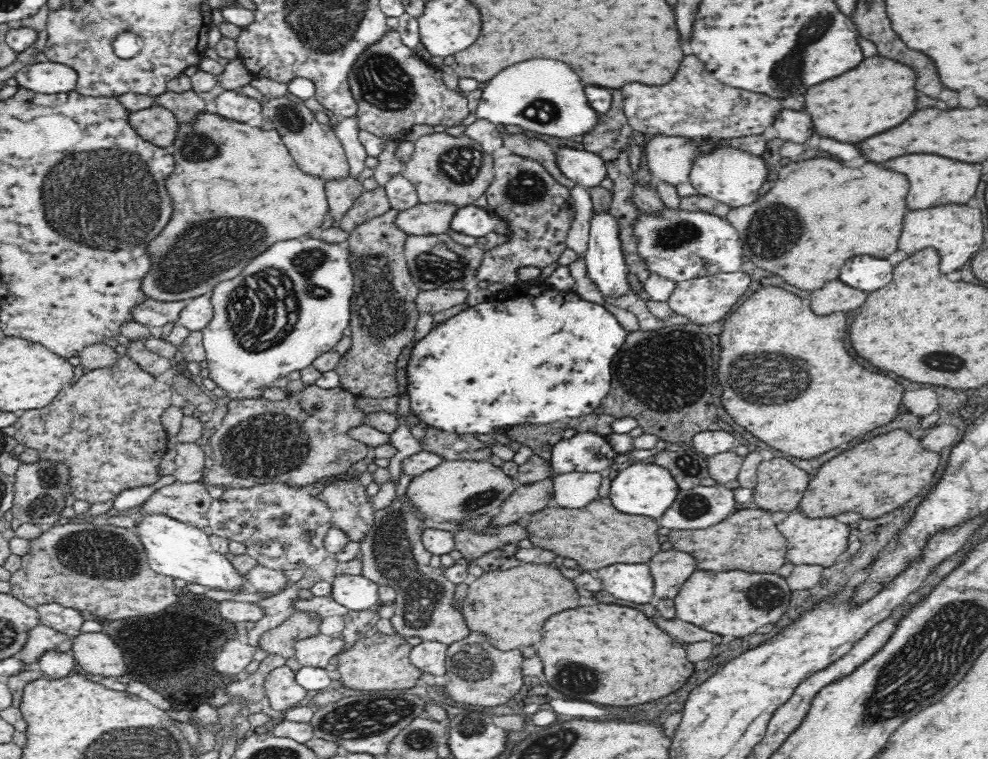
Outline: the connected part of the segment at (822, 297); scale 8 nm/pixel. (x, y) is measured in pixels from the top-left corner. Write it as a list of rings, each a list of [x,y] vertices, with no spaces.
[[[834,280],[812,291],[808,297],[808,304],[814,314],[826,316],[836,310],[847,312],[856,309],[864,304],[864,300],[866,300],[866,292],[850,288],[840,280]]]

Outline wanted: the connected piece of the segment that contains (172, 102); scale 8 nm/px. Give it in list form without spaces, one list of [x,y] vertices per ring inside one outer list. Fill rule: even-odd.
[[[192,90],[183,93],[166,91],[154,97],[154,104],[170,110],[179,122],[192,122],[204,110],[204,101]]]

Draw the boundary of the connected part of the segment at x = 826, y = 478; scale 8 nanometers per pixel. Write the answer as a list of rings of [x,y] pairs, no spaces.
[[[894,430],[854,446],[854,452],[844,452],[823,464],[810,479],[798,504],[798,511],[808,518],[835,517],[844,512],[862,512],[864,519],[878,516],[912,500],[926,488],[940,464],[940,456],[920,448],[920,440],[904,430]]]

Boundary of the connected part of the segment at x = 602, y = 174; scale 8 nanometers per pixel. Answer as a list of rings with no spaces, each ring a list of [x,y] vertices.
[[[561,145],[555,151],[560,170],[577,185],[594,188],[608,178],[606,163],[597,154]]]

